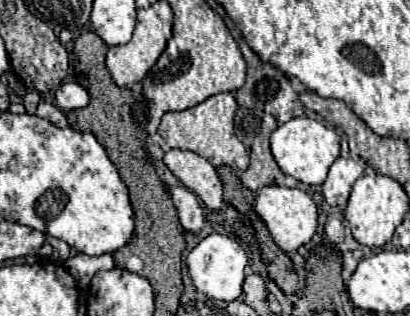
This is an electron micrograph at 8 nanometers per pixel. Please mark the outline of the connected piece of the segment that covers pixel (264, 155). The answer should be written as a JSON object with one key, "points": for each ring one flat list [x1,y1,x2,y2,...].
{"points":[[240,107,238,111,236,111,236,119,234,119,234,133,236,133,236,137,246,145,246,149,248,149,248,153,250,153,250,167,242,173,242,177,240,177,240,181,242,181,242,185,244,187,248,187,250,191,258,191,258,189,262,189,262,187,266,187,266,185,286,185,286,187,296,187,298,185,298,181,294,179,294,177,288,177,288,175,284,175,282,171,280,171,280,167,276,165,276,161,274,161,274,157,272,157,272,153,270,153,270,133,274,131,278,127,278,123,276,123,276,119,270,115,270,113,266,113,266,111,260,111,260,109,246,109,246,107]]}

